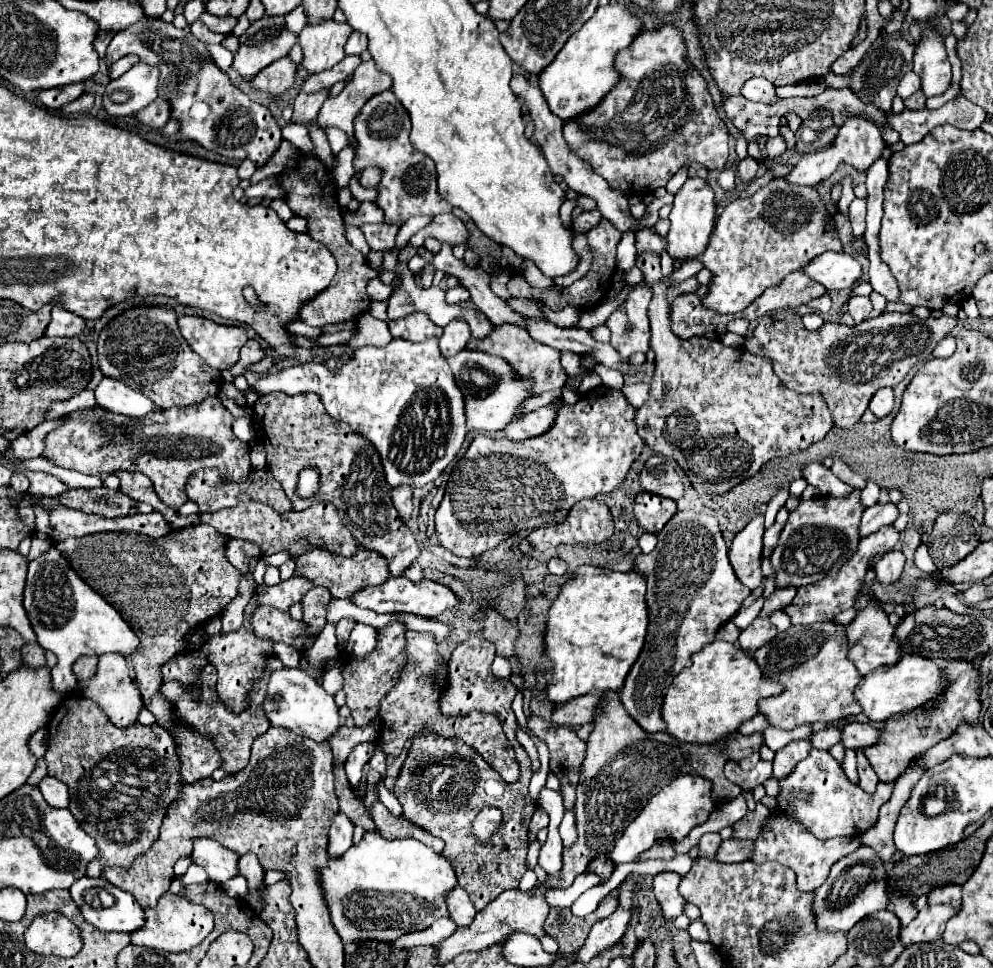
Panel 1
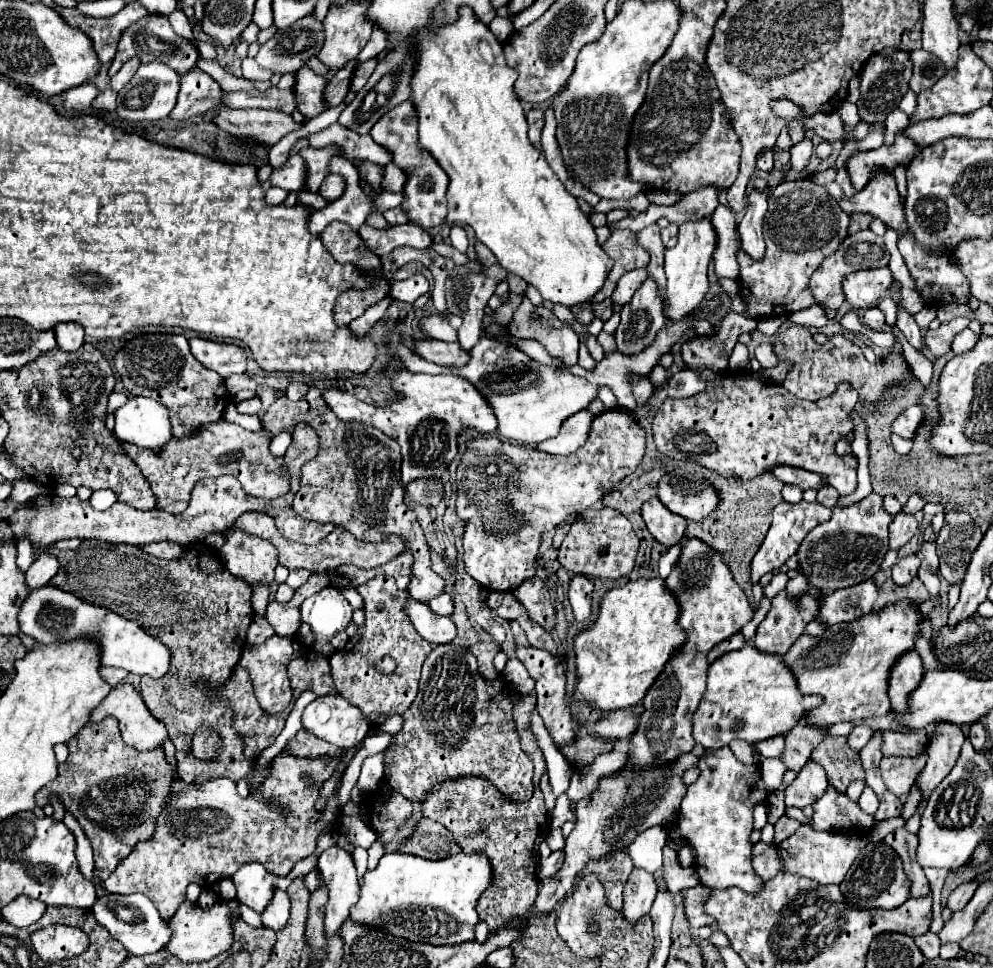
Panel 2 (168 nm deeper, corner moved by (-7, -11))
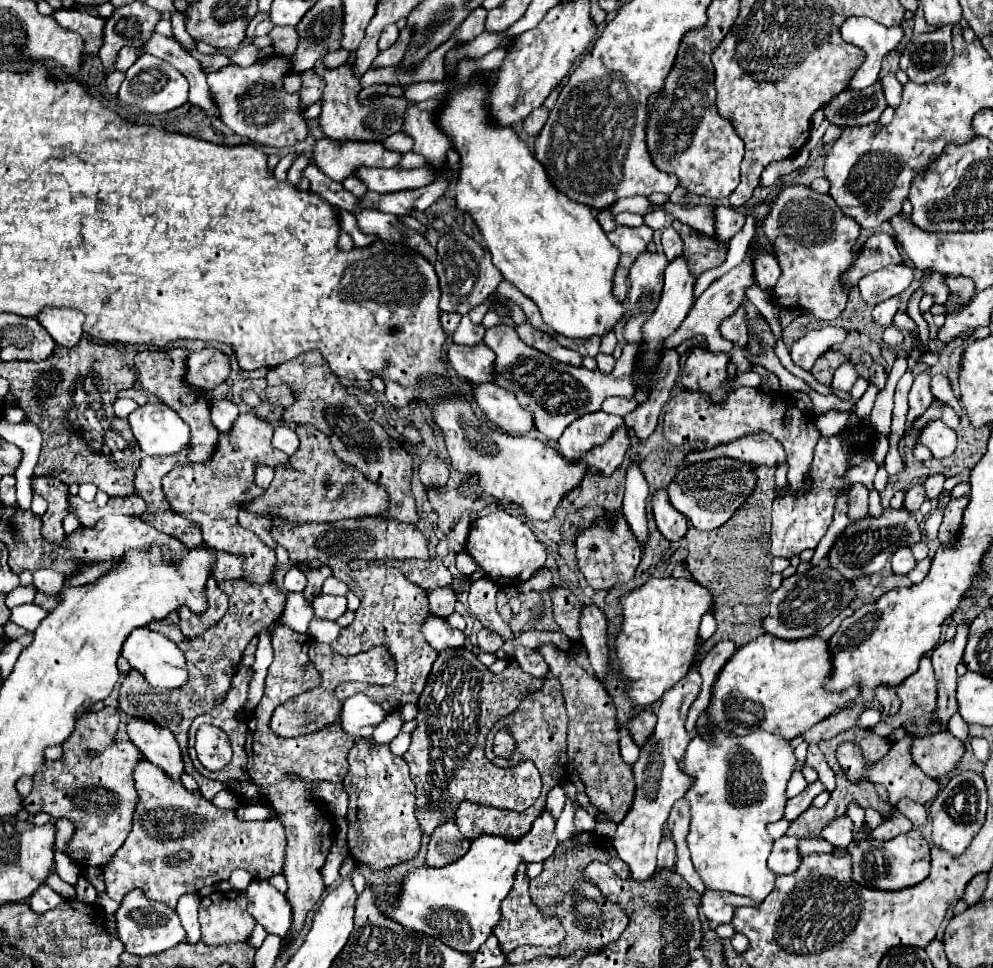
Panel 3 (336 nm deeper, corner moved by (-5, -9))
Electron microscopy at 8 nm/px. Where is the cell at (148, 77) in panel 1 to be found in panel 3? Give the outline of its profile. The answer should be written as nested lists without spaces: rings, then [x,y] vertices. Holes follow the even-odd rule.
[[[142,54],[126,72],[126,80],[120,86],[118,98],[126,104],[136,104],[142,110],[150,112],[150,114],[162,114],[168,110],[174,110],[182,104],[188,102],[188,80],[168,62],[162,62],[160,58]]]

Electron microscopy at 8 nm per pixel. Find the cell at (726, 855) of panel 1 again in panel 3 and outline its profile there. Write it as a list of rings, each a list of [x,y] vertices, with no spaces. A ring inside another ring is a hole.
[[[784,836],[774,842],[772,854],[768,858],[768,868],[772,868],[772,872],[776,876],[792,874],[798,870],[800,862],[802,862],[798,842],[800,842],[800,838],[796,838],[796,836],[788,836],[788,838]]]

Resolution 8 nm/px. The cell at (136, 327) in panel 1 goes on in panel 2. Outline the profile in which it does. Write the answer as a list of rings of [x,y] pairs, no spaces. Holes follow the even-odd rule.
[[[140,334],[116,352],[114,368],[128,394],[148,396],[168,406],[174,436],[186,436],[200,424],[220,420],[228,406],[224,378],[214,370],[204,368],[190,354],[188,338],[184,334]]]

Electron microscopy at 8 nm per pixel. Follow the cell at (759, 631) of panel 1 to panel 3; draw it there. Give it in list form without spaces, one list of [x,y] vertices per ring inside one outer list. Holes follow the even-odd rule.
[[[818,564],[804,574],[794,574],[784,578],[782,586],[772,594],[770,614],[764,620],[764,628],[768,634],[798,640],[812,636],[816,630],[828,626],[844,608],[848,608],[856,600],[856,588],[850,580],[846,580],[836,568],[828,564]]]

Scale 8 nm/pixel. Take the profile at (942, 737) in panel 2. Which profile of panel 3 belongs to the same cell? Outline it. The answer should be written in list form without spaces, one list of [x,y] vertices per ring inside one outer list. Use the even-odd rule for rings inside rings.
[[[960,624],[954,642],[944,642],[940,644],[930,660],[934,664],[936,680],[940,682],[940,696],[938,696],[938,708],[936,708],[936,720],[940,726],[946,726],[950,716],[958,710],[956,704],[956,666],[962,662],[964,646],[968,640],[968,624]]]

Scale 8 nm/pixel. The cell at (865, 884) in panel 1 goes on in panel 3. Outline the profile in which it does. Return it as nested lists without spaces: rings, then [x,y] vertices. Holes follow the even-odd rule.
[[[910,830],[908,834],[896,836],[894,840],[864,840],[860,844],[850,844],[848,852],[852,854],[852,878],[858,884],[866,884],[868,888],[908,888],[908,884],[916,884],[924,880],[930,872],[930,844],[922,838],[920,830]]]

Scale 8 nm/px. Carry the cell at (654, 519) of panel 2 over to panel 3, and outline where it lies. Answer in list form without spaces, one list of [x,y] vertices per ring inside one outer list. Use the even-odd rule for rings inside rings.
[[[658,490],[652,496],[652,512],[654,512],[654,520],[656,520],[658,530],[670,542],[676,542],[676,540],[680,540],[686,534],[686,530],[688,530],[688,518],[684,514],[680,514],[670,504],[666,490]]]

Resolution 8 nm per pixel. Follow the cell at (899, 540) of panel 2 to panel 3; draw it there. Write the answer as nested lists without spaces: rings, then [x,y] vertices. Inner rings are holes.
[[[916,484],[914,488],[908,490],[906,500],[904,500],[904,508],[906,508],[908,512],[918,512],[924,500],[926,500],[926,490],[924,490],[922,484]]]

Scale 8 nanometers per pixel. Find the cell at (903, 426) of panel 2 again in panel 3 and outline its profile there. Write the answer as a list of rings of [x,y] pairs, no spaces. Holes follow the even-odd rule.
[[[940,420],[930,422],[922,430],[922,436],[920,436],[920,442],[932,450],[934,458],[946,458],[946,456],[950,456],[956,450],[956,440],[958,440],[956,432],[950,430]]]

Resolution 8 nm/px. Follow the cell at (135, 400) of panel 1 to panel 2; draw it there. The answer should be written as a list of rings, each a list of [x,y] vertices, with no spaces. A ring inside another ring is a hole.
[[[128,398],[128,402],[114,412],[114,418],[114,434],[124,442],[160,450],[172,438],[168,408],[152,398]]]

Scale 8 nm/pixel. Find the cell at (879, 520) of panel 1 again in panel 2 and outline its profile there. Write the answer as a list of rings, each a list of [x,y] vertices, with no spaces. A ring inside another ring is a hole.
[[[912,494],[910,500],[902,506],[902,514],[916,514],[924,504],[926,504],[926,500],[920,498],[920,494]]]

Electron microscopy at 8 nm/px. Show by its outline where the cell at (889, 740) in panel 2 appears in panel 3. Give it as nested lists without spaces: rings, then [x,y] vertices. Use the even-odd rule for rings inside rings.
[[[936,732],[916,736],[912,744],[912,756],[916,764],[932,778],[948,776],[962,760],[966,746],[950,732]]]

